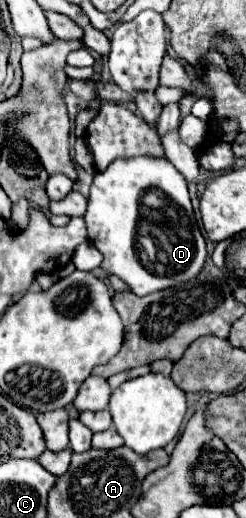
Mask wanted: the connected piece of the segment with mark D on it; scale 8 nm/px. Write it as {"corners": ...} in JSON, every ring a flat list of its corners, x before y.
{"corners":[[118,158,94,176,88,212,88,238,102,252,102,268,118,276,137,296,184,284,204,266,206,242,198,230,186,180,164,158]]}

